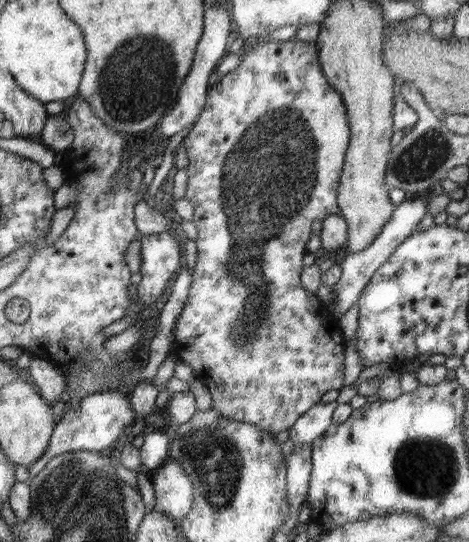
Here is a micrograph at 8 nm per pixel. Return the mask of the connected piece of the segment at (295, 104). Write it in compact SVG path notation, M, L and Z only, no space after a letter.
M291 39L285 42L263 40L247 49L241 62L212 86L206 95L206 104L196 123L184 138L184 147L189 158L187 167L188 181L185 198L193 205L192 222L197 227L197 262L193 269L192 280L185 306L175 325L175 344L172 352L180 360L192 366L196 378L199 379L211 393L212 406L229 420L243 422L267 432L275 437L278 433L290 430L300 417L319 405L319 400L329 390L339 390L343 386L343 350L345 336L341 326L327 324L327 307L309 291L300 281L303 275L303 256L305 246L311 236L311 226L315 220L340 214L339 186L344 164L347 160L348 146L351 144L351 127L348 125L348 109L344 99L324 76L320 65L319 47L315 41Z

